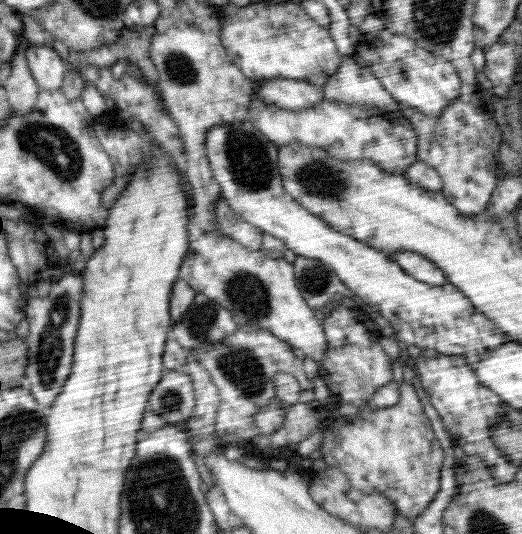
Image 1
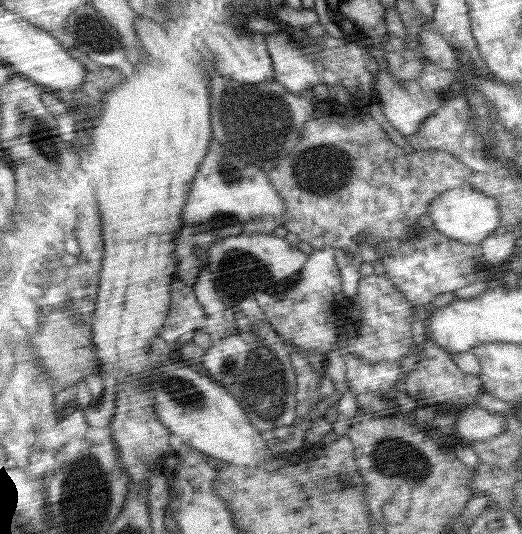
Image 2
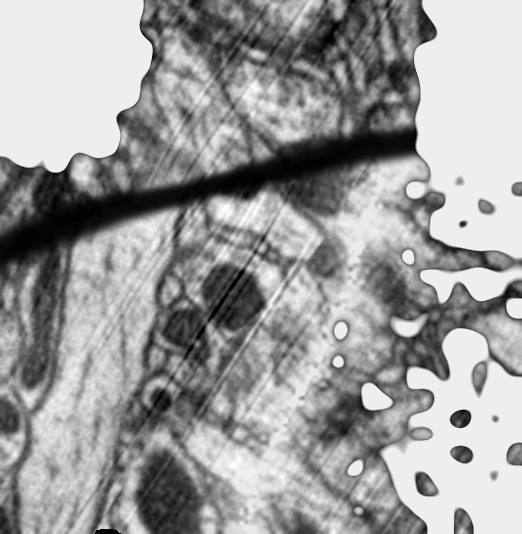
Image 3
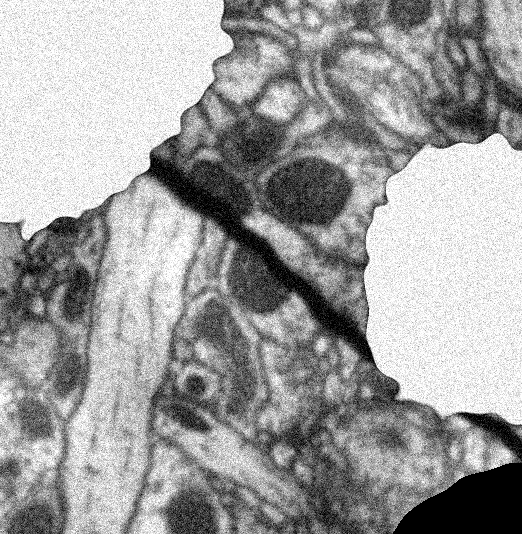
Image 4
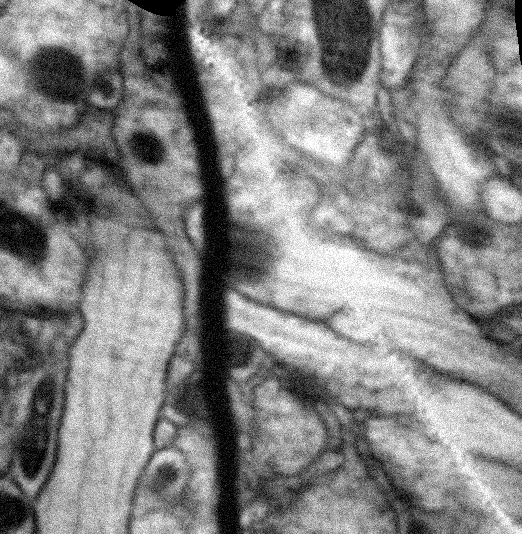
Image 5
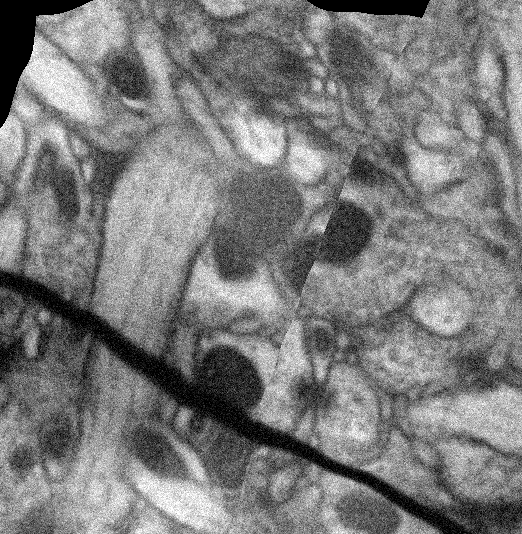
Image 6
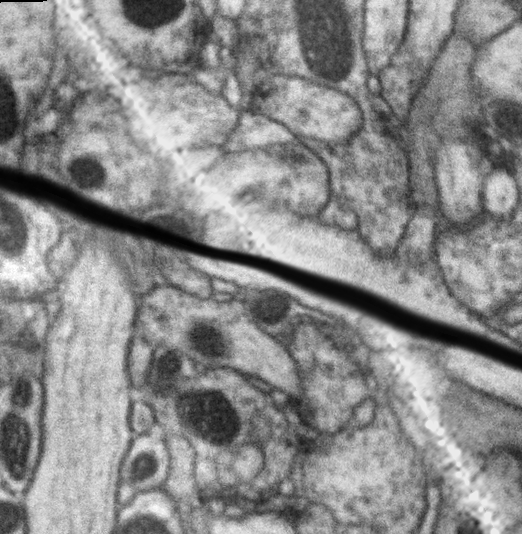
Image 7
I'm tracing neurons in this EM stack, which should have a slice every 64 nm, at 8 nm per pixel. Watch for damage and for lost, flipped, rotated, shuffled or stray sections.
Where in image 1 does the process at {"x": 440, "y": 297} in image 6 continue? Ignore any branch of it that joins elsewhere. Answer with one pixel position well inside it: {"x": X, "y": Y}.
{"x": 422, "y": 269}

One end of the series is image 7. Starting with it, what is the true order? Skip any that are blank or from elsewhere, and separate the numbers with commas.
7, 1, 5, 3, 4, 6, 2

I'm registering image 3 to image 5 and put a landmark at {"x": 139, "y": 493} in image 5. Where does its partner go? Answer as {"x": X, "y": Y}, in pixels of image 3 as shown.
{"x": 130, "y": 419}

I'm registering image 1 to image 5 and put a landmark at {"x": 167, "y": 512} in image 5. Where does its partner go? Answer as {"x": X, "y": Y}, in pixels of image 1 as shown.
{"x": 173, "y": 434}

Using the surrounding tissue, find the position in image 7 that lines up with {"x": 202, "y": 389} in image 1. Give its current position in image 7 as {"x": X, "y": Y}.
{"x": 175, "y": 445}

